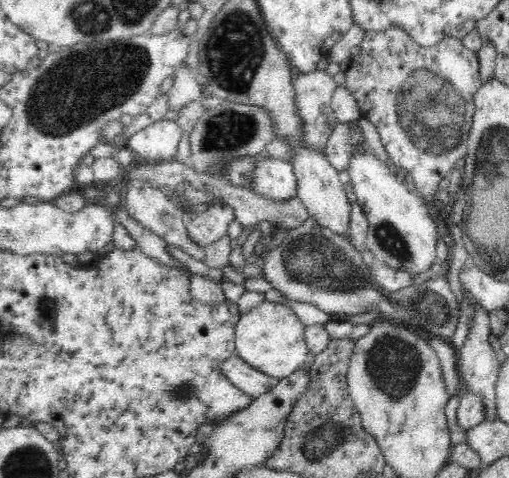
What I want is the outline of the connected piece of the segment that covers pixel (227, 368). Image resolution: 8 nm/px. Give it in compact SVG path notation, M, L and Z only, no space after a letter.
M233 355L221 362L222 374L241 389L243 393L253 397L261 396L270 391L278 381L269 377L267 374L255 370L247 364L241 357Z

